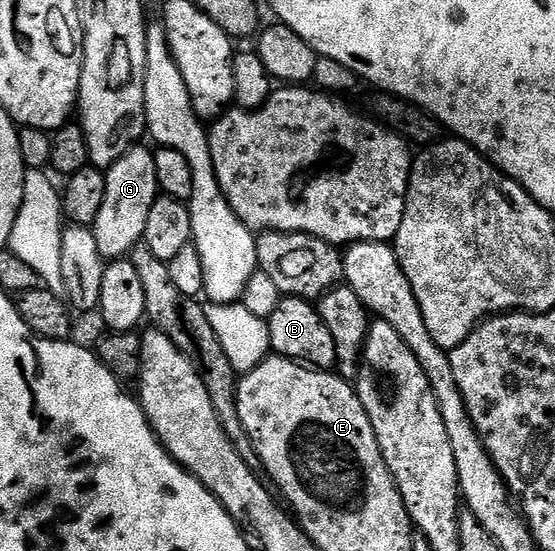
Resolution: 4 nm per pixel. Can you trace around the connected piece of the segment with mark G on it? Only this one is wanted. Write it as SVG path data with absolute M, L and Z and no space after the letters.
M141 147L129 148L127 154L123 154L123 158L119 158L105 172L103 206L99 206L99 214L91 227L99 254L106 262L128 257L144 241L147 214L151 214L151 206L159 195L153 152Z

